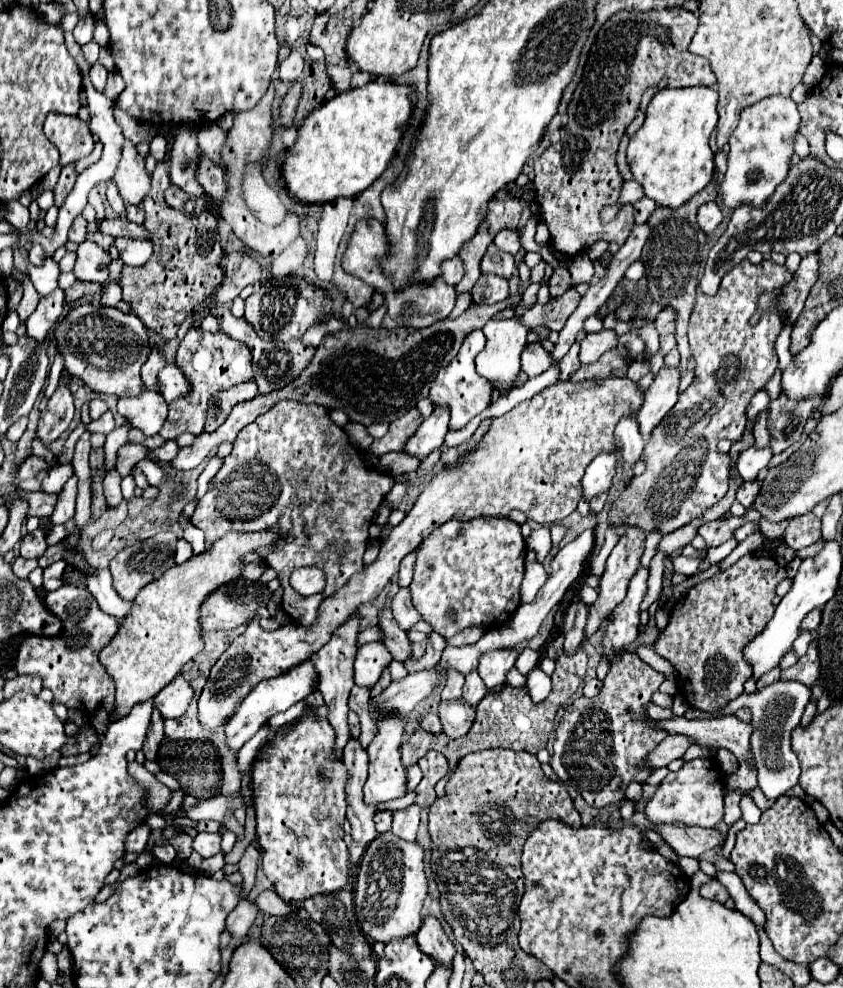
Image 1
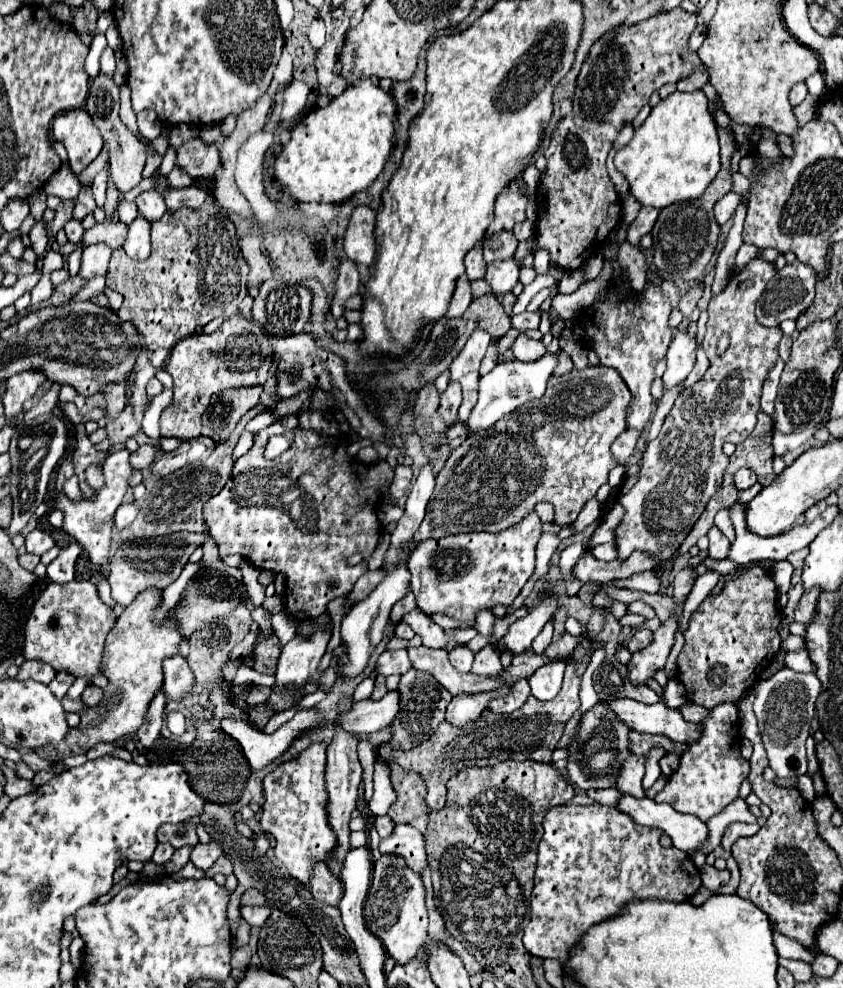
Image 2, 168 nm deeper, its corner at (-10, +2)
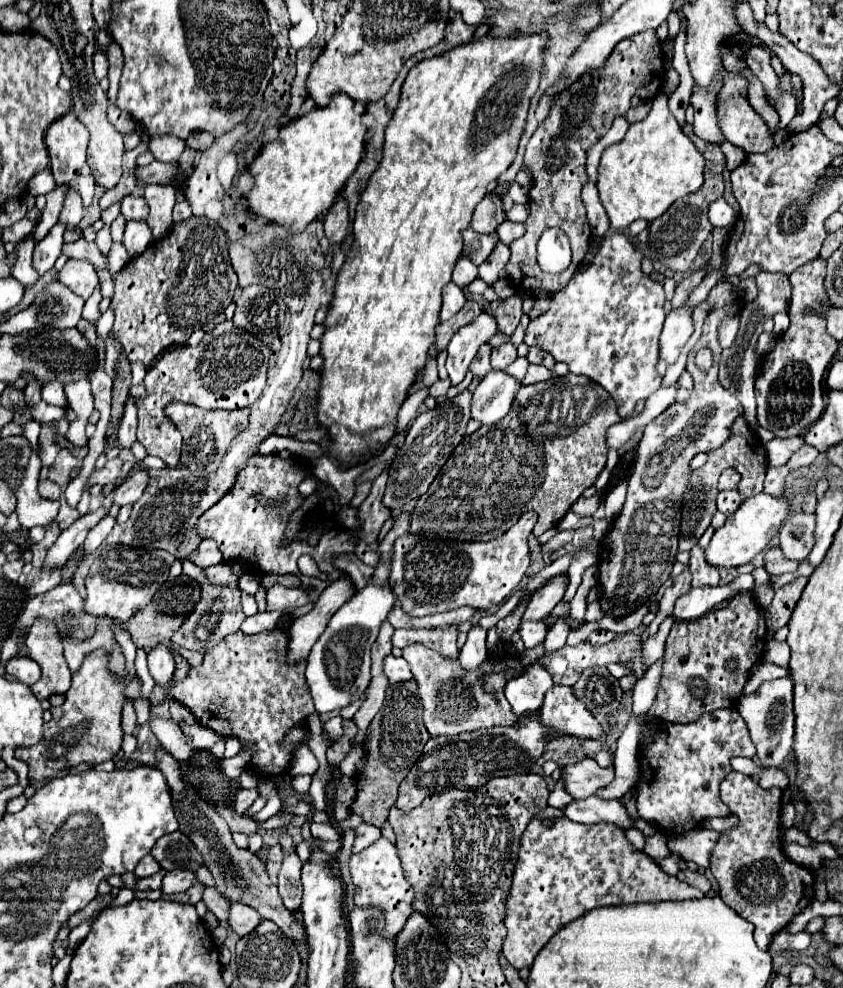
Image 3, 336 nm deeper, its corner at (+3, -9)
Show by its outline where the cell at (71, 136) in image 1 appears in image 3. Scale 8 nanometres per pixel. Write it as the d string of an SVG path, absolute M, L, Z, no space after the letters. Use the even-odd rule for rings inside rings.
M69 111L47 129L45 143L55 183L71 183L77 177L79 169L85 165L85 153L89 143L87 127L79 123L73 111Z

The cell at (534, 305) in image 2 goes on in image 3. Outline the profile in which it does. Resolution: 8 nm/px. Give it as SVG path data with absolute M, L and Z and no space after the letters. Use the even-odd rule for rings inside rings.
M511 295L511 297L507 297L503 301L497 301L497 303L493 301L483 311L489 313L491 317L495 317L499 331L505 333L505 335L511 335L515 331L515 327L519 325L519 319L523 315L519 295Z

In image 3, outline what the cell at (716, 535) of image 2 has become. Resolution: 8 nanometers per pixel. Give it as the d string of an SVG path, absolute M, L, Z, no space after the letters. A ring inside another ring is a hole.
M695 545L691 549L689 569L693 573L691 587L715 587L715 585L719 585L719 571L715 567L711 567L711 565L705 563L703 549L699 545Z

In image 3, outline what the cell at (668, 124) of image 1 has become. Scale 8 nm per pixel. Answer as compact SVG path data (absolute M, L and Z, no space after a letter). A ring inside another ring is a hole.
M659 93L653 99L651 113L643 121L629 125L623 141L607 147L601 155L597 191L599 201L611 219L611 227L625 229L635 219L653 221L661 217L675 199L695 193L703 185L703 167L703 155L681 131L667 107L667 95Z

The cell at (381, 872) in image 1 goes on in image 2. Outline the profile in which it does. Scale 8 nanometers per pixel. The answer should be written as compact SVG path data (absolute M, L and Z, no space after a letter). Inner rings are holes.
M380 856L380 860L376 860L372 884L364 902L364 920L368 930L382 940L386 952L400 964L412 960L428 940L426 886L420 874L406 868L402 856Z

